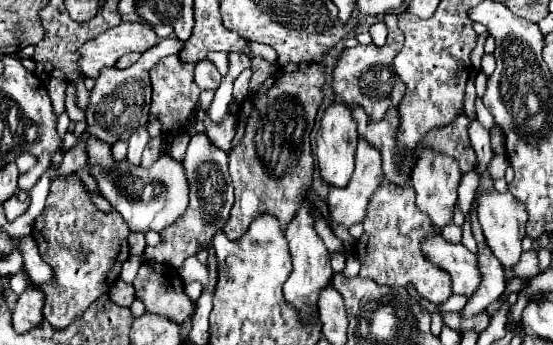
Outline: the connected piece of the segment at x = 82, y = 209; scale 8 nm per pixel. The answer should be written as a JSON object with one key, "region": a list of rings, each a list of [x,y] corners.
{"region":[[[77,174],[55,178],[43,214],[35,220],[33,238],[41,258],[55,270],[55,284],[41,286],[45,292],[45,318],[55,328],[67,328],[95,302],[109,292],[121,272],[121,264],[129,258],[127,246],[129,226],[119,212],[101,212],[91,202],[87,186]]]}

